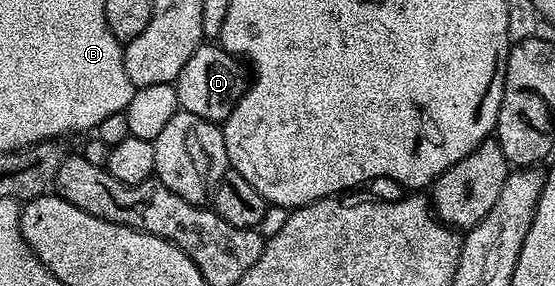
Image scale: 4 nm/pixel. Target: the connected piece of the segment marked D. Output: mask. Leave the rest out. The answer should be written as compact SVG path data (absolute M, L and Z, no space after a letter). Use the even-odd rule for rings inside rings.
M203 44L188 60L188 64L184 64L176 87L181 109L192 112L209 122L222 124L246 94L248 70L235 55L222 49L221 45Z

